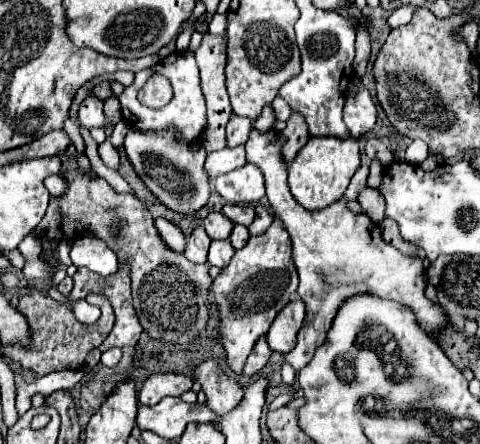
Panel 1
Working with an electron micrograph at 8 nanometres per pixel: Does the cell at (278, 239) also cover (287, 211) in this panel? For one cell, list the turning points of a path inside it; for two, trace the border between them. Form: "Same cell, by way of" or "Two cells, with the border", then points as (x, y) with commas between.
Two cells, with the border (275, 217), (282, 220), (290, 235), (292, 260), (299, 276), (296, 296)

